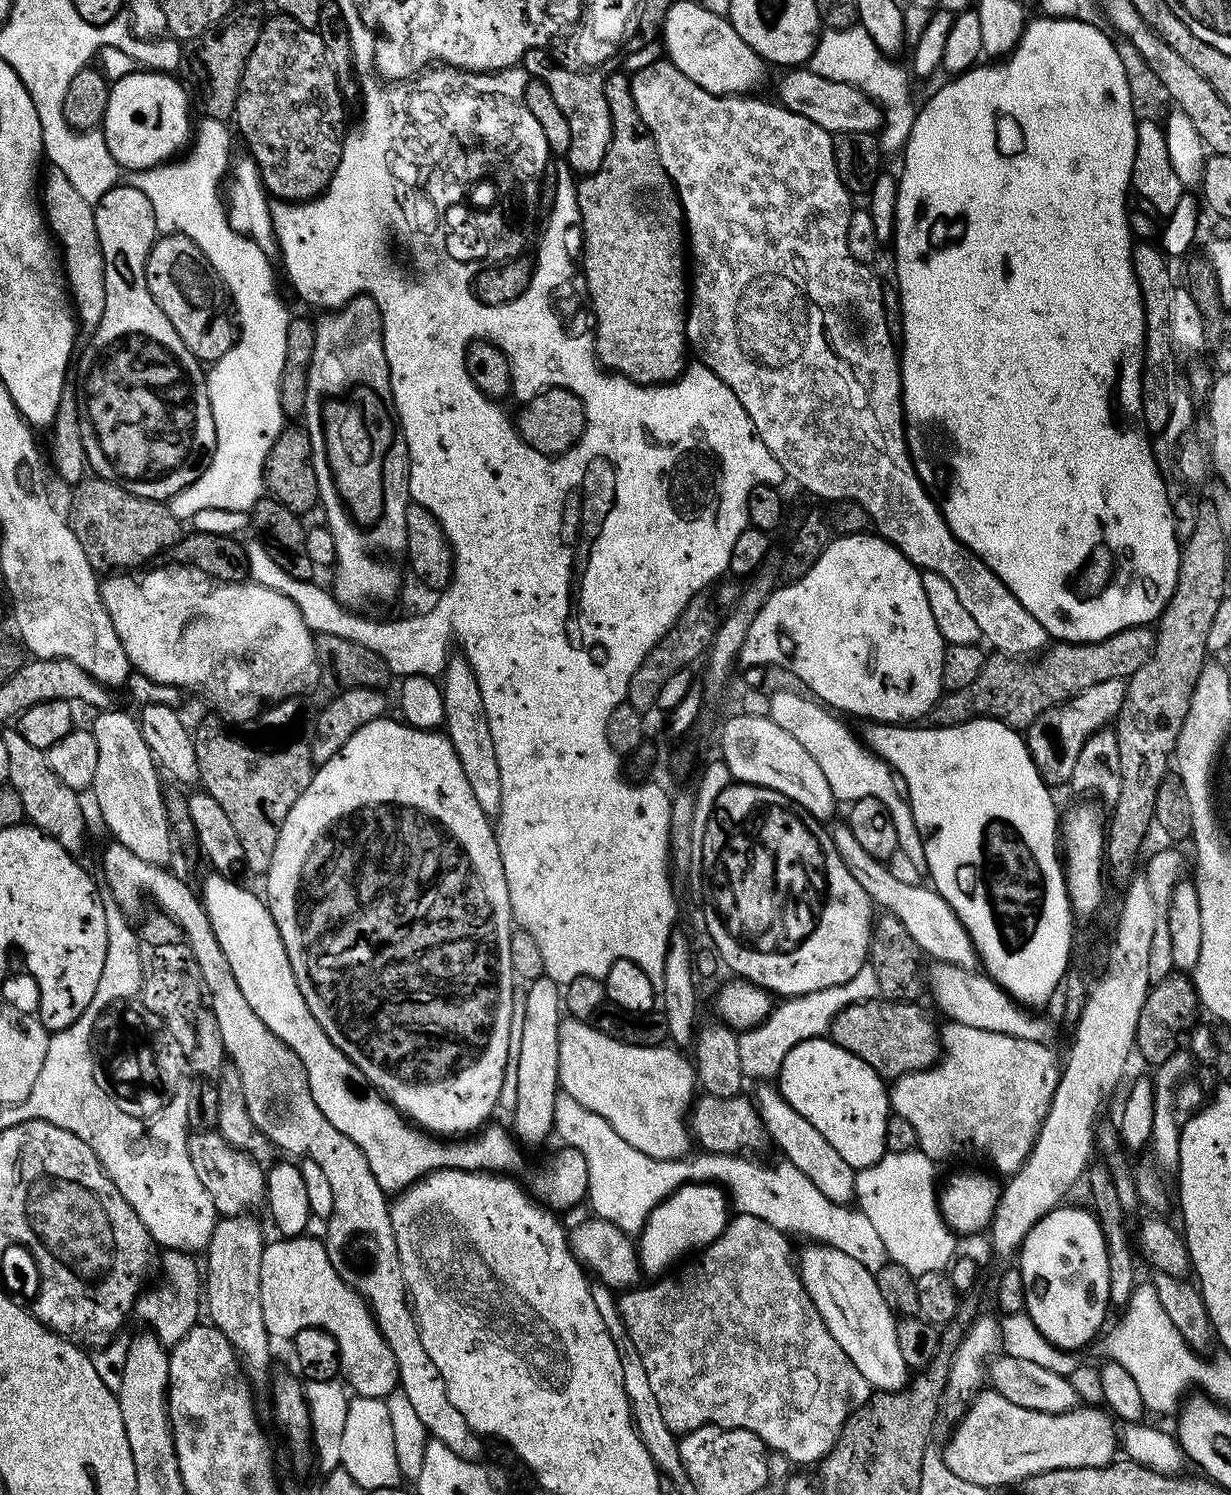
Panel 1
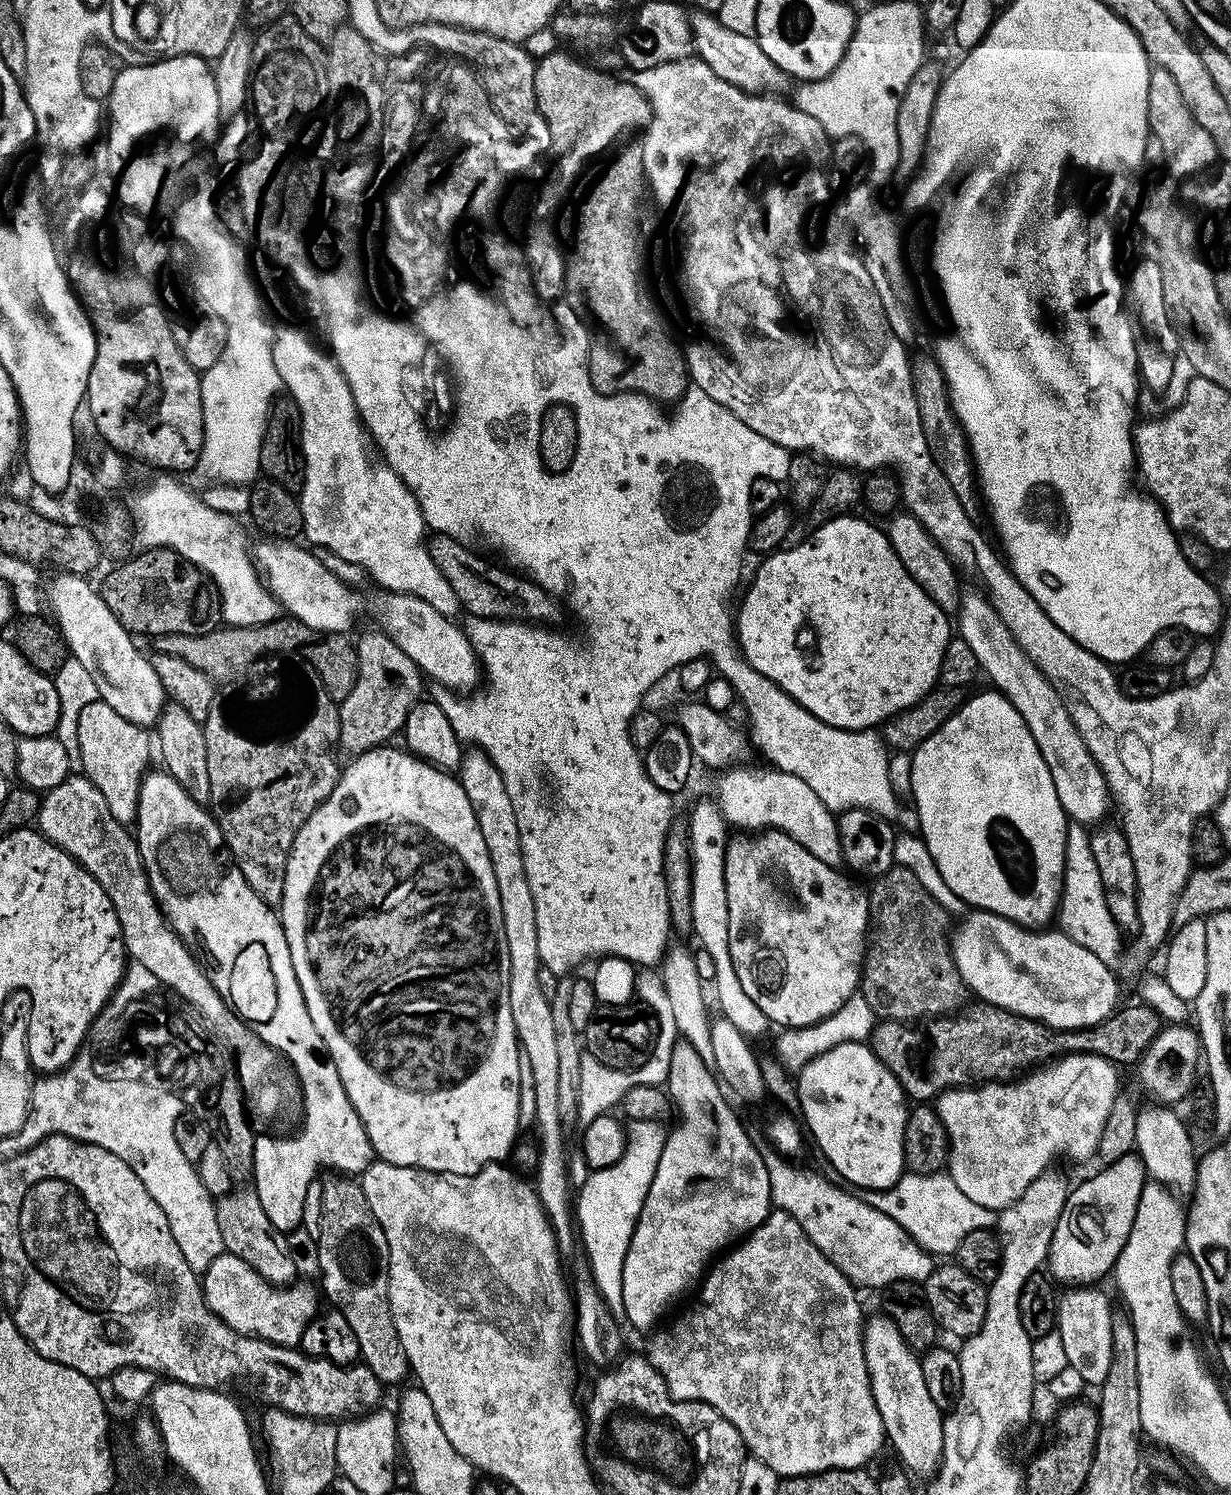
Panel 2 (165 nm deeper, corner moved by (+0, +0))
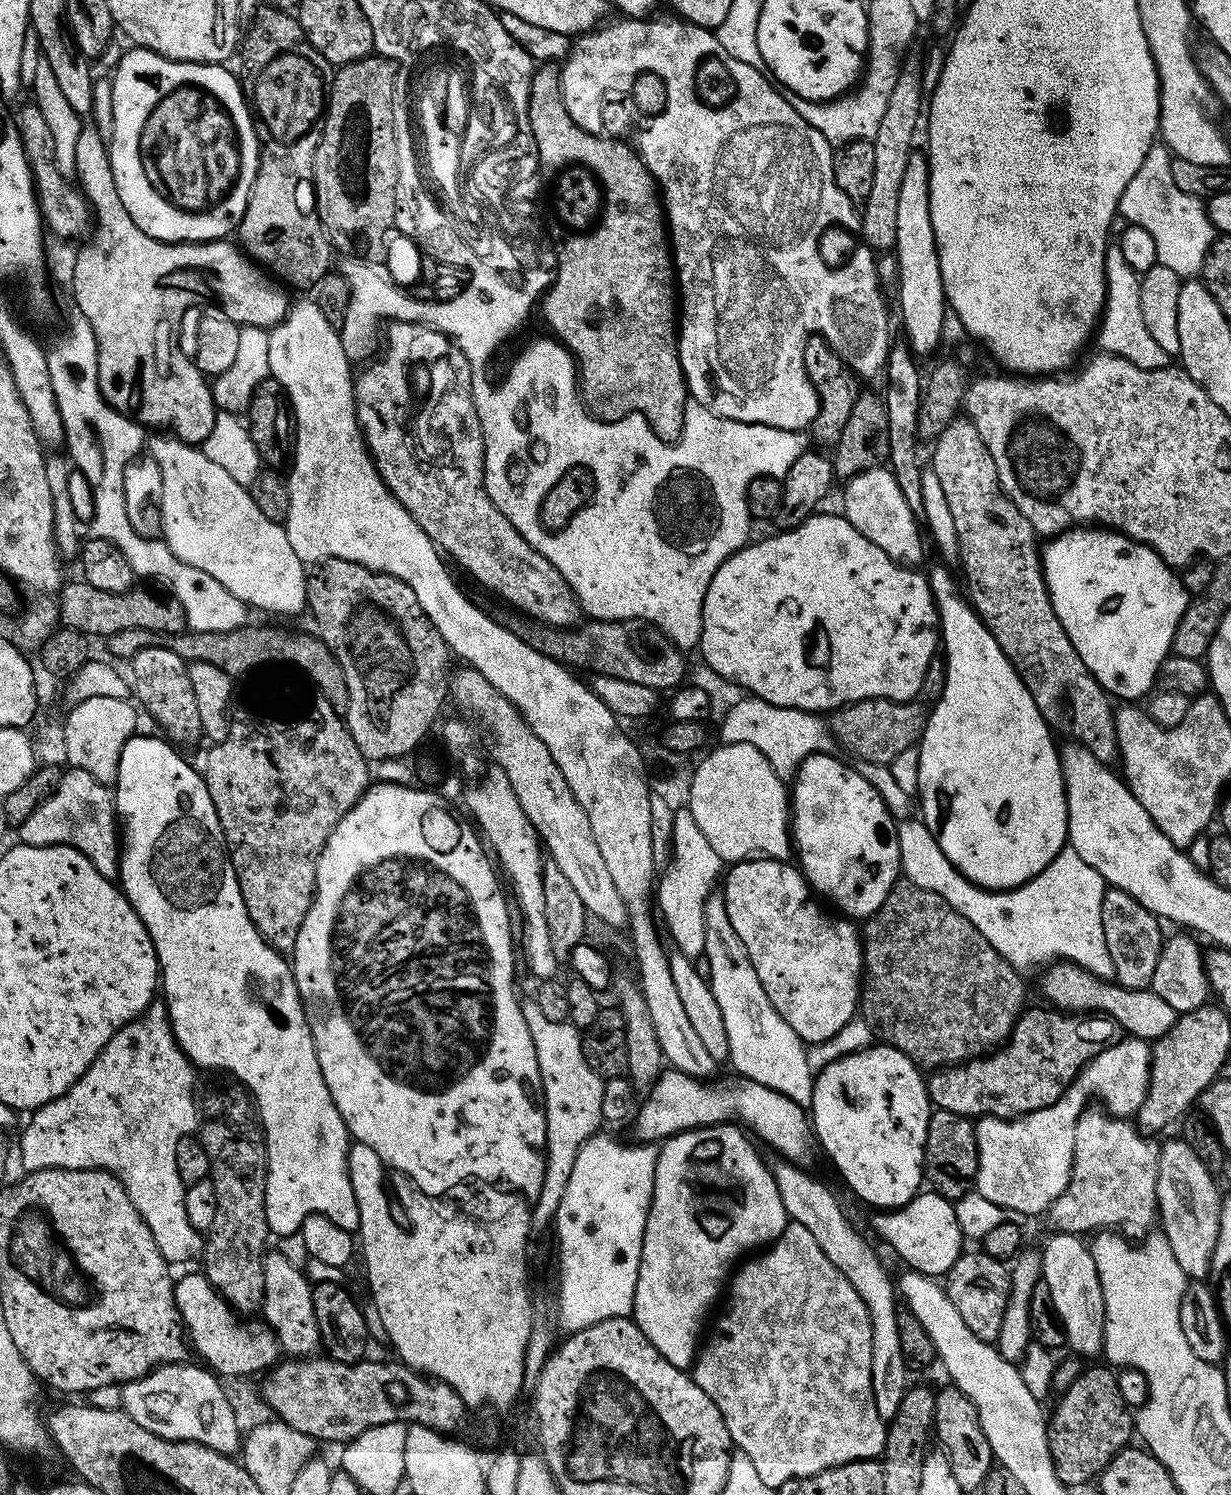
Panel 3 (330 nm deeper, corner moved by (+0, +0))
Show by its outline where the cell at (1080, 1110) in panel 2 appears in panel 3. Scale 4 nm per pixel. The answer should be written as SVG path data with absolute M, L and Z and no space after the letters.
M1135 1038L1119 1040L1117 1044L1101 1050L1092 1061L1080 1071L1076 1081L1069 1086L1050 1106L1034 1110L1015 1120L1003 1120L997 1116L981 1116L975 1121L976 1145L978 1146L978 1167L976 1167L975 1191L988 1198L999 1208L1009 1213L1021 1212L1024 1216L1036 1216L1047 1213L1048 1208L1066 1190L1070 1182L1070 1170L1074 1158L1074 1132L1082 1113L1089 1107L1088 1099L1097 1096L1104 1100L1103 1107L1117 1118L1132 1118L1137 1115L1143 1100L1147 1096L1148 1082L1151 1078L1152 1049L1149 1041Z

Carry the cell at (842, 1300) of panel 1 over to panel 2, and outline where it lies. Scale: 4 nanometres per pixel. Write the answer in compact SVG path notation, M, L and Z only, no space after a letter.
M885 1314L869 1315L864 1321L864 1353L866 1368L878 1414L882 1414L882 1426L887 1443L892 1444L903 1467L913 1477L931 1478L940 1470L945 1413L930 1398L926 1390L926 1378L922 1378L920 1356L908 1347L899 1333L898 1326Z

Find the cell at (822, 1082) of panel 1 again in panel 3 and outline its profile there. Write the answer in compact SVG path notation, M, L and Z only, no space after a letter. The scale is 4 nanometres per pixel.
M877 1043L830 1062L830 1066L815 1073L812 1081L811 1131L815 1139L816 1136L820 1139L825 1154L832 1159L833 1166L840 1171L849 1190L858 1199L873 1204L876 1210L901 1208L922 1188L926 1130L934 1105L928 1099L928 1086L925 1077L920 1077L920 1072L921 1069L909 1056L902 1054L902 1050Z

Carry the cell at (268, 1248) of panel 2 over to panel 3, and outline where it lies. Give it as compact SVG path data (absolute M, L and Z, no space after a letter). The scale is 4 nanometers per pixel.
M268 1250L264 1253L262 1316L276 1333L281 1349L289 1357L312 1358L321 1351L318 1318L314 1314L312 1284L298 1266L294 1266L277 1250Z

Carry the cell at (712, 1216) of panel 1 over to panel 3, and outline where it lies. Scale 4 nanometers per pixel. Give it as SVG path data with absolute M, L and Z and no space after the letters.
M735 1123L712 1124L679 1132L665 1139L659 1145L660 1152L655 1153L652 1205L644 1227L631 1319L635 1320L650 1346L654 1346L654 1350L658 1350L658 1354L662 1354L670 1366L685 1370L691 1369L702 1343L700 1331L704 1328L704 1319L712 1303L721 1299L726 1281L738 1261L753 1250L763 1249L777 1240L790 1223L769 1165L760 1161L759 1154L744 1137L745 1131L732 1124Z

